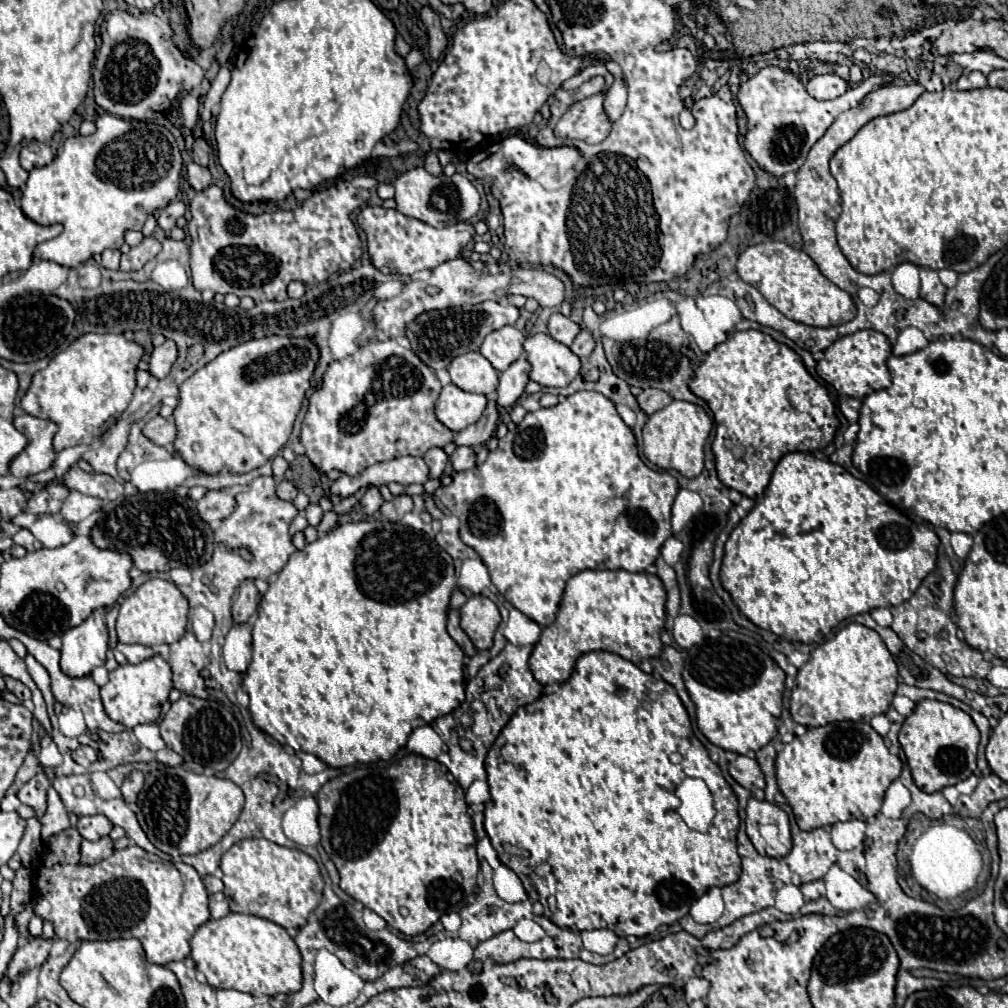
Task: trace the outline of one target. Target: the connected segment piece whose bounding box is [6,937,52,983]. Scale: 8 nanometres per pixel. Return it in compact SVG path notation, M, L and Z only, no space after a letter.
M42 937L30 939L24 945L20 945L18 951L16 951L16 955L12 957L12 963L8 963L6 977L10 979L10 983L18 981L22 973L40 967L42 961L48 959L50 947L52 947L52 941L44 941Z

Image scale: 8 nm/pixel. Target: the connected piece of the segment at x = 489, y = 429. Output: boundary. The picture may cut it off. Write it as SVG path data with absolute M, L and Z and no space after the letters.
M490 399L486 409L484 409L484 415L474 425L456 433L454 443L456 445L466 445L466 447L484 445L494 435L496 421L498 421L498 405L496 405L496 399Z

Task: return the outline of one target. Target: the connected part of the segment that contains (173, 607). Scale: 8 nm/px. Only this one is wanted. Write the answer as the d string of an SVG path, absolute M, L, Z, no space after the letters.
M150 579L122 601L116 619L116 633L120 643L138 643L148 647L160 643L170 645L184 635L186 623L188 623L188 601L178 591L178 587L164 579Z

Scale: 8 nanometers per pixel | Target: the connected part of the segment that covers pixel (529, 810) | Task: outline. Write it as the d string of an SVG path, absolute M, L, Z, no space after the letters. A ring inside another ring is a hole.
M592 651L592 653L584 653L574 667L574 673L570 675L570 679L566 683L560 685L560 689L556 693L550 695L542 695L540 699L536 699L534 703L520 707L516 711L516 715L508 721L508 725L500 731L498 739L494 741L494 745L490 747L488 755L486 755L486 771L488 771L488 785L490 785L490 795L492 799L486 803L486 811L484 811L484 827L486 833L490 837L490 841L494 843L494 849L498 851L498 859L510 867L520 881L526 885L528 883L528 893L530 893L530 883L536 889L538 901L544 907L544 915L556 923L558 927L576 927L578 931L584 929L610 929L614 931L618 937L642 937L648 933L654 933L660 925L670 925L678 919L682 919L684 915L688 915L690 905L700 899L700 895L704 895L704 891L712 889L712 887L724 887L734 883L740 873L740 857L736 851L736 831L738 831L738 799L732 791L732 787L726 783L720 767L708 757L706 747L696 739L694 731L692 731L692 723L690 717L676 693L676 689L666 683L660 677L648 675L642 669L638 669L634 663L622 659L616 653L608 653L608 651ZM678 753L680 761L674 763L670 757ZM684 777L704 777L708 789L712 789L714 795L714 807L716 807L716 817L712 821L712 827L708 833L698 833L692 831L682 817L666 817L670 811L676 811L680 801L670 793L672 787L680 785L684 781ZM550 899L556 901L554 909L550 909Z

